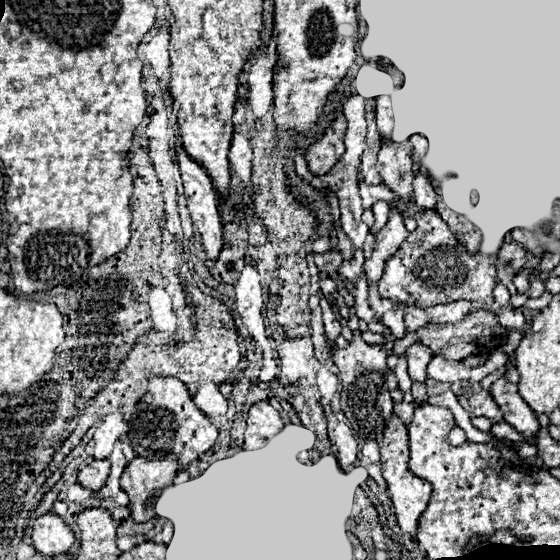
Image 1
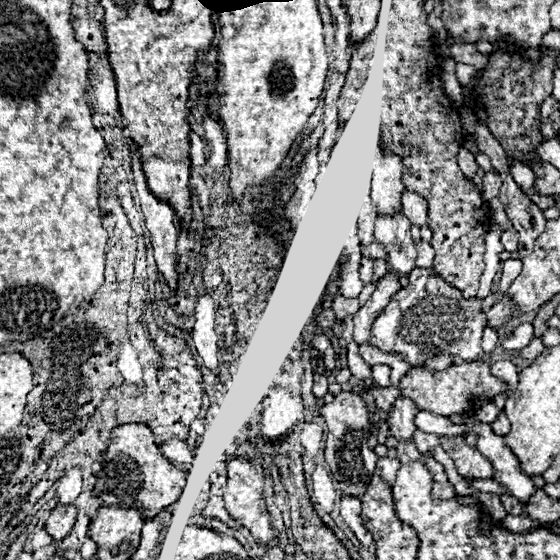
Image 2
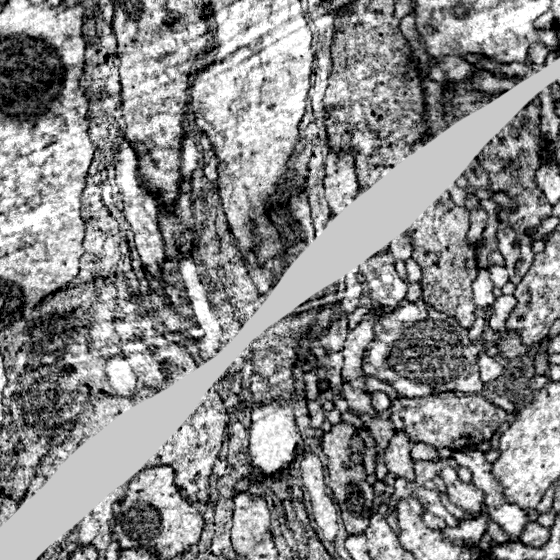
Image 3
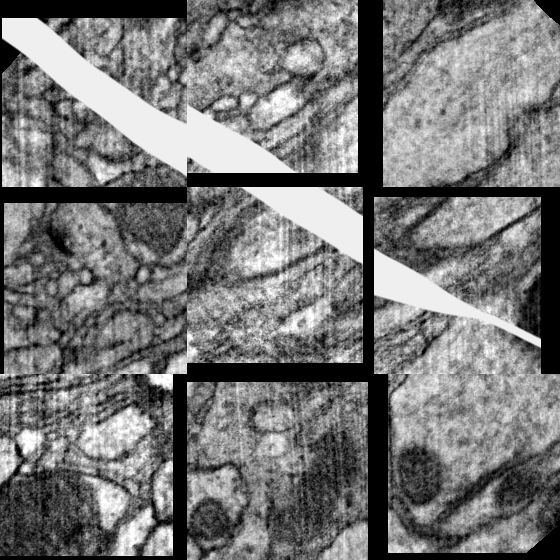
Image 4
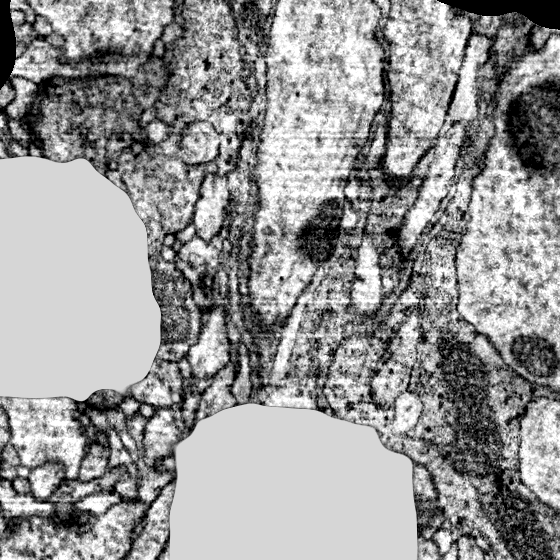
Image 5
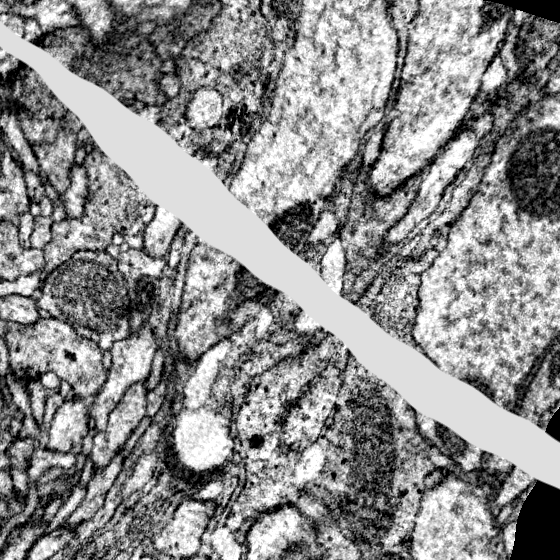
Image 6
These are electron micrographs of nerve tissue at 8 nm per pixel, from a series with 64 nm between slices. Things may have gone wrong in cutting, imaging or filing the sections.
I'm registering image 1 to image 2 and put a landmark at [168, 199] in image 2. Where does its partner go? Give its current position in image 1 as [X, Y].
[206, 153]

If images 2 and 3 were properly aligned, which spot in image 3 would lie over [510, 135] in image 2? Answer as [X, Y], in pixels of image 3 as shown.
[499, 161]

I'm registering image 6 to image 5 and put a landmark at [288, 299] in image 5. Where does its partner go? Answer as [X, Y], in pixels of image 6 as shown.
[220, 326]

